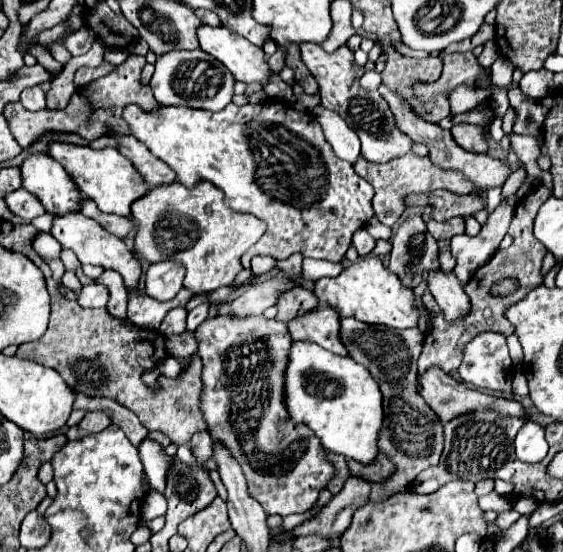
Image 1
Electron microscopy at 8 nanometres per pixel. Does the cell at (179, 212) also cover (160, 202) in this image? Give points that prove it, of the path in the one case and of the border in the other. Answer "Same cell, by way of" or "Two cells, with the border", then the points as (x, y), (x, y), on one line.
Same cell, by way of (168, 214)

